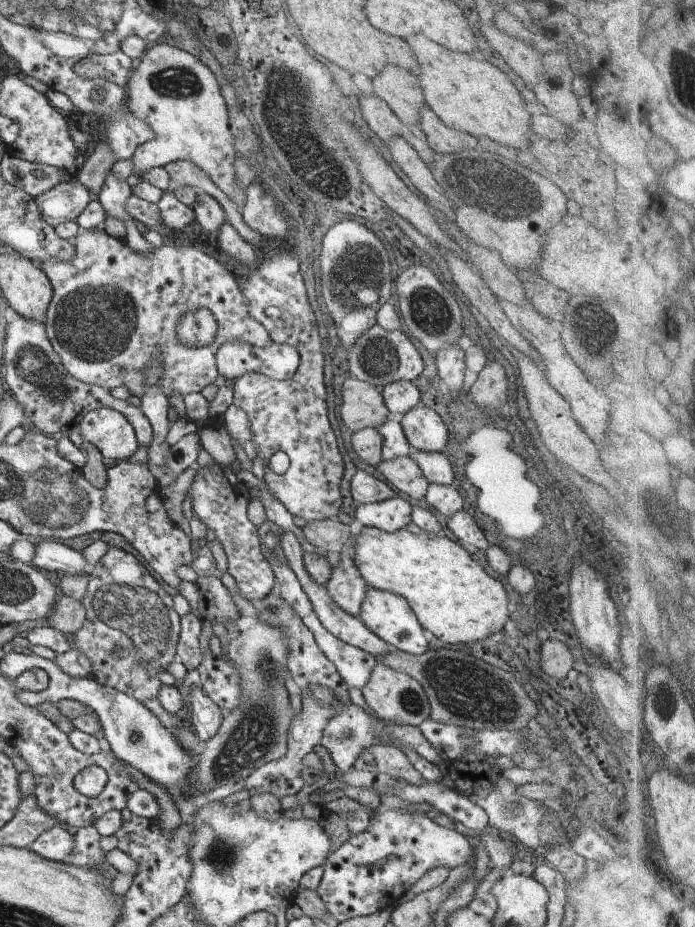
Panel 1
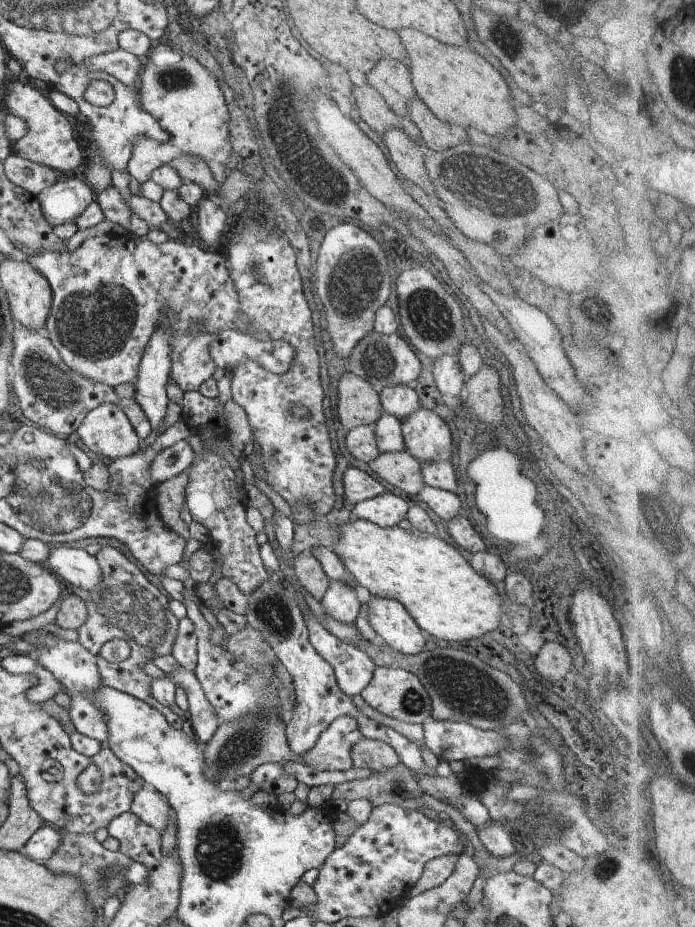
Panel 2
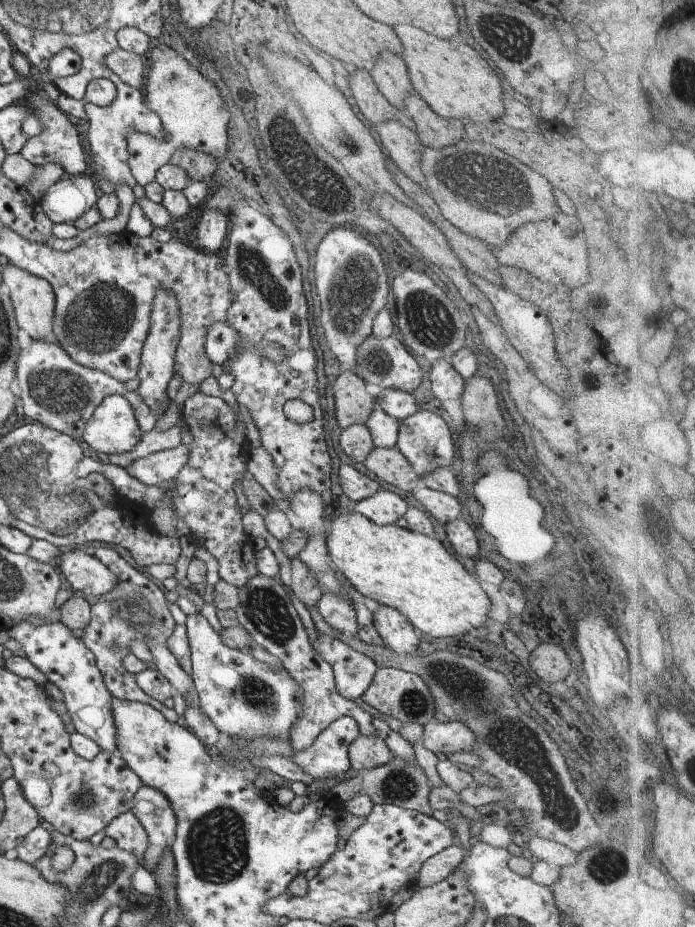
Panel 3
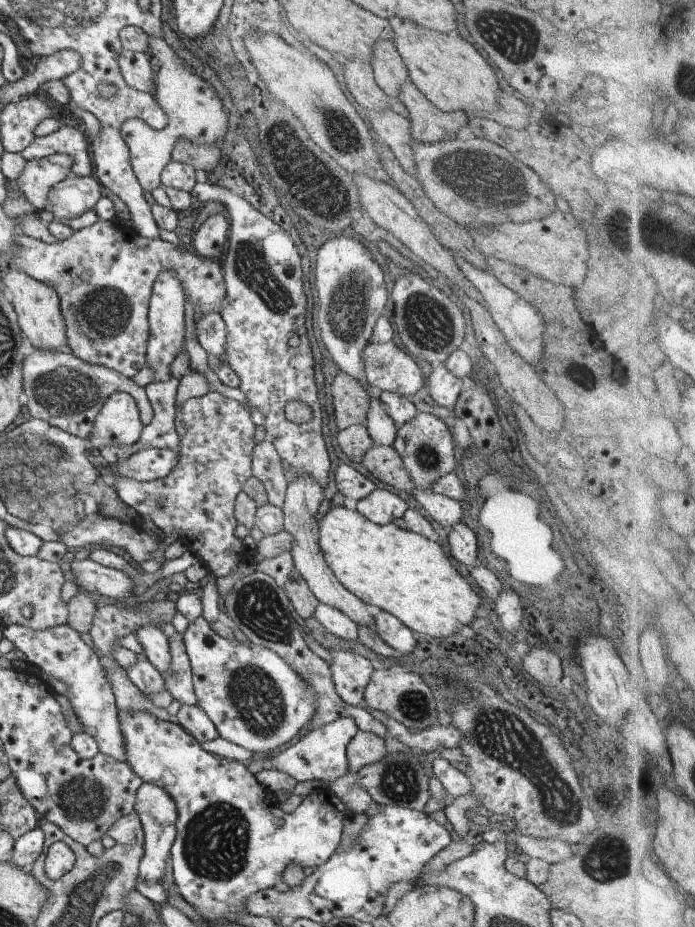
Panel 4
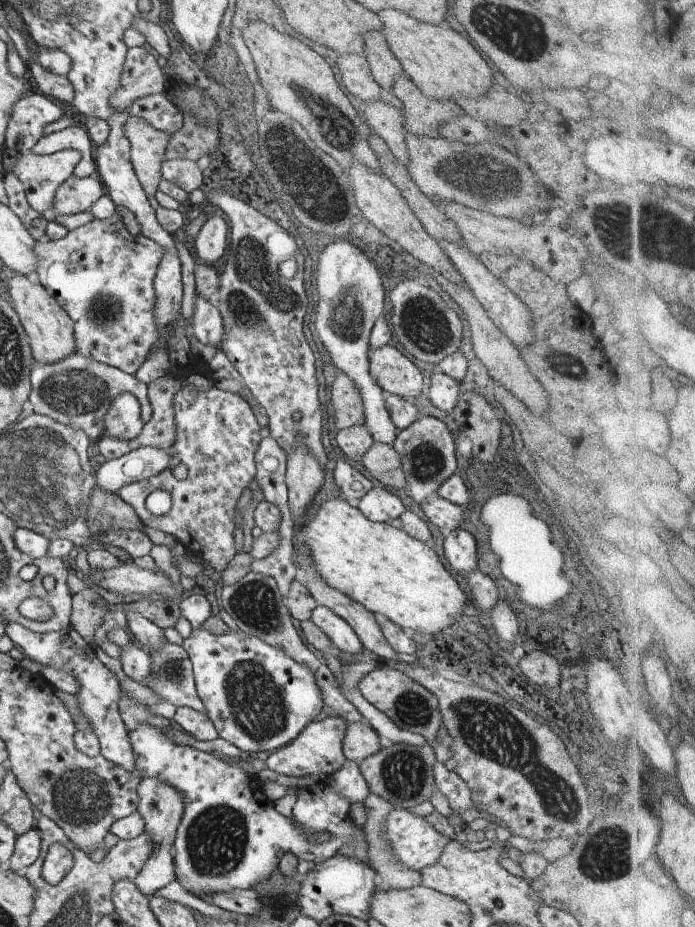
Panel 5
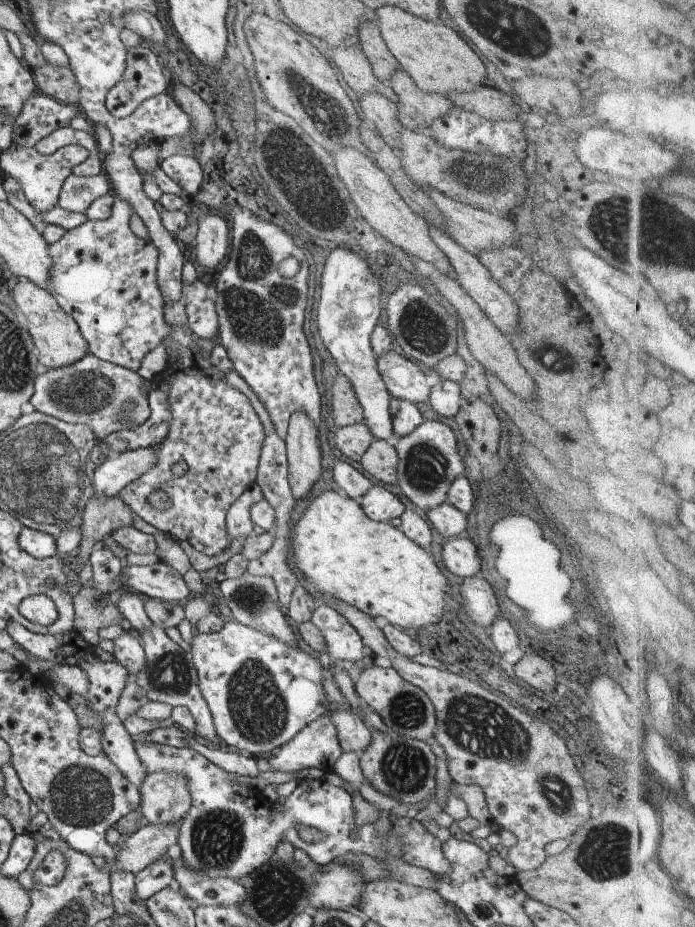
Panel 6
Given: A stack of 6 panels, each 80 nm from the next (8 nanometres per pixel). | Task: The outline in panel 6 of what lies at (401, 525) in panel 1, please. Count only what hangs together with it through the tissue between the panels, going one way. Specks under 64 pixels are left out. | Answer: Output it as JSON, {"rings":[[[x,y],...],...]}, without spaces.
{"rings":[[[372,486],[360,502],[362,511],[371,521],[389,522],[405,512],[405,506],[384,486]]]}

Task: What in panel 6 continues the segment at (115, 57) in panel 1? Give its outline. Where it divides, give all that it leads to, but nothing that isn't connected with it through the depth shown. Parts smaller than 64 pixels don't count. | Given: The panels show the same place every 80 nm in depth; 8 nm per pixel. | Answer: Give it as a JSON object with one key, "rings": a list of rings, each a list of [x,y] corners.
{"rings":[[[141,44],[136,47],[126,49],[127,60],[125,72],[122,79],[114,88],[109,91],[105,102],[106,109],[115,118],[126,118],[138,110],[138,108],[151,97],[165,93],[169,86],[169,76],[167,70],[160,66],[158,53],[150,46]]]}

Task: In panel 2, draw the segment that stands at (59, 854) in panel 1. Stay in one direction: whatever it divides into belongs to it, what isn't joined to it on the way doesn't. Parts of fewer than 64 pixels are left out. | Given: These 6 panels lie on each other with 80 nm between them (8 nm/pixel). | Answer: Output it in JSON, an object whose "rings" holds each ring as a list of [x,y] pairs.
{"rings":[[[45,825],[28,838],[28,841],[20,848],[19,852],[22,856],[28,856],[30,860],[44,863],[56,852],[56,848],[60,848],[60,838],[62,838],[60,831],[53,826]]]}

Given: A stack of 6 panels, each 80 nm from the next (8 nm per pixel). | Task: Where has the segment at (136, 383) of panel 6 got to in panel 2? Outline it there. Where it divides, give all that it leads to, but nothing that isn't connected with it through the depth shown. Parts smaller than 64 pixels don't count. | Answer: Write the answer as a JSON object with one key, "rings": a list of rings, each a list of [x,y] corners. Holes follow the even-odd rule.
{"rings":[[[16,323],[10,363],[9,372],[15,407],[20,409],[24,417],[34,422],[37,427],[46,429],[53,435],[66,434],[73,441],[75,436],[79,435],[78,431],[86,416],[98,406],[112,402],[124,410],[124,414],[128,416],[140,440],[149,438],[152,424],[135,398],[124,400],[115,393],[112,386],[74,372],[68,364],[64,363],[60,352],[44,332],[32,332]],[[26,392],[28,392],[28,398],[26,398]]]}

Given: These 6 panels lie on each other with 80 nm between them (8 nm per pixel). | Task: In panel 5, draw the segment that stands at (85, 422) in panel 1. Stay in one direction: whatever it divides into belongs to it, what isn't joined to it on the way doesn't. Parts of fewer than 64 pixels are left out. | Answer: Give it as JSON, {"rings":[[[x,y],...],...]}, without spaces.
{"rings":[[[128,392],[114,398],[104,416],[103,436],[114,436],[120,440],[134,440],[142,432],[141,407],[138,400]]]}

